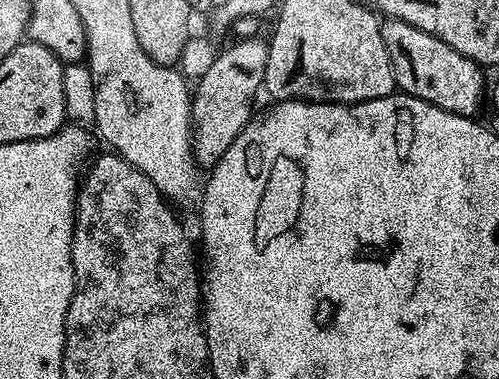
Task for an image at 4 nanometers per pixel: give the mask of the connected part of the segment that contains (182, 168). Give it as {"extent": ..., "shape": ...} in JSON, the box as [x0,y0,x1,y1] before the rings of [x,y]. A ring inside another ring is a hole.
{"extent":[82,18,202,201],"shape":[[[82,18],[82,24],[86,30],[86,42],[88,43],[88,54],[86,57],[86,65],[88,64],[88,72],[92,75],[92,112],[96,115],[96,128],[100,131],[100,136],[109,144],[111,151],[115,155],[121,156],[126,162],[130,162],[130,166],[134,166],[138,170],[142,170],[146,174],[146,178],[150,178],[150,182],[154,182],[154,186],[158,186],[165,198],[169,201],[176,200],[192,200],[195,201],[202,192],[202,172],[196,163],[196,158],[192,154],[192,97],[190,95],[190,84],[187,84],[182,77],[175,71],[175,67],[159,64],[150,58],[150,54],[146,54],[146,50],[142,50],[142,46],[138,46],[138,34],[128,36],[128,20],[126,24],[108,24],[106,18]]]}

